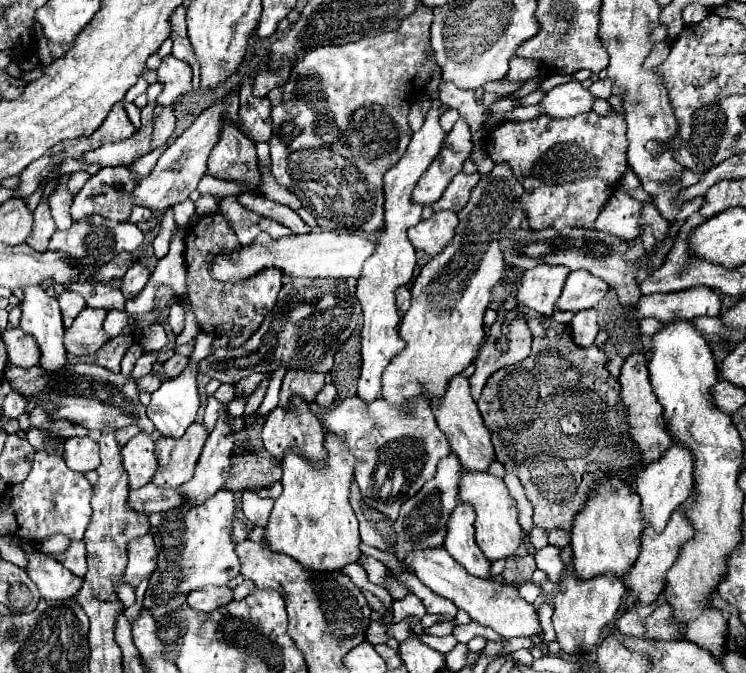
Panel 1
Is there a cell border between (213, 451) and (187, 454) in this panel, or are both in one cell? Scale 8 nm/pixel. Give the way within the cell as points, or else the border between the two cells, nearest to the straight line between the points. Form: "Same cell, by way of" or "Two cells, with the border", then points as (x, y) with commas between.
Two cells, with the border (178, 489), (187, 481), (190, 481), (190, 478), (193, 478), (198, 458), (201, 456), (201, 451), (205, 446), (208, 435)

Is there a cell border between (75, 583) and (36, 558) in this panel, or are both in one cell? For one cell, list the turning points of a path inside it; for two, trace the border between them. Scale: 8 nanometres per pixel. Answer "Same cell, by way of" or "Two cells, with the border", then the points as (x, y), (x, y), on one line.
Same cell, by way of (70, 588), (45, 579)

